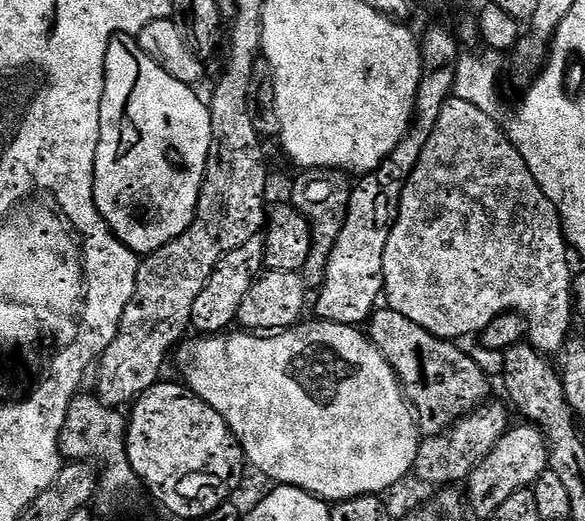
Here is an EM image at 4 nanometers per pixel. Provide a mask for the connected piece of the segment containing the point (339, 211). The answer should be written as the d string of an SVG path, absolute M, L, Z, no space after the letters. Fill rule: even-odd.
M306 170L297 175L296 183L292 186L290 202L310 224L310 236L312 237L310 256L306 256L306 264L302 273L304 287L310 292L316 292L326 280L330 252L334 252L334 244L338 244L342 224L346 224L346 212L350 208L353 183L349 175L342 170Z

